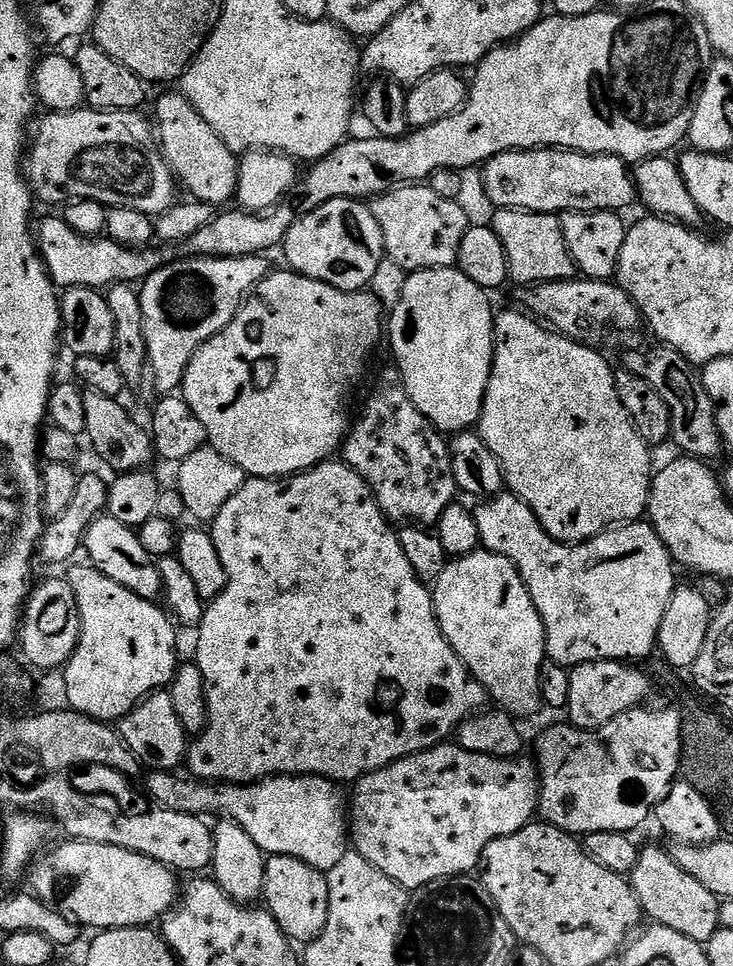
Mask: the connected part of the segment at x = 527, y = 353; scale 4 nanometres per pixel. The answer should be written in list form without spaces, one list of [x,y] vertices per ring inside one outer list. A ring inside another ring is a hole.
[[[523,311],[504,312],[495,317],[494,331],[496,334],[496,349],[492,355],[492,373],[490,382],[486,386],[486,398],[482,406],[482,414],[478,431],[480,437],[490,446],[494,458],[504,471],[504,482],[507,491],[518,497],[538,518],[538,522],[556,540],[565,542],[583,542],[591,540],[599,532],[607,532],[613,526],[619,526],[629,522],[636,522],[641,519],[648,511],[648,492],[652,489],[652,456],[650,446],[638,434],[638,430],[628,417],[628,412],[622,406],[618,398],[616,389],[616,372],[611,368],[598,353],[592,348],[587,348],[584,344],[579,344],[576,340],[571,340],[568,336],[560,336],[559,331],[545,326],[541,321],[525,314]]]

